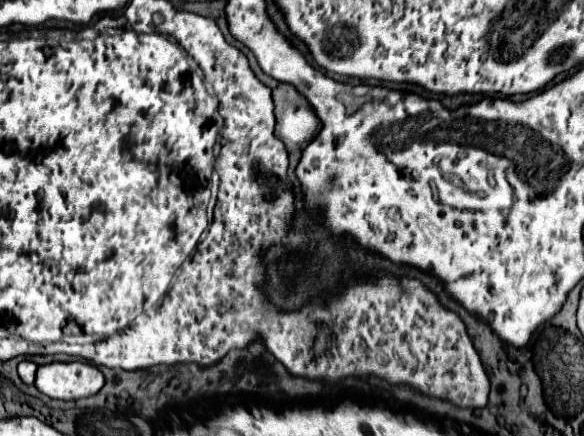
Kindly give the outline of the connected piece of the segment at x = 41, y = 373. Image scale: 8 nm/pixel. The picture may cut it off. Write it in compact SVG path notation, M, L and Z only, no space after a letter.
M52 362L38 368L34 384L50 398L78 400L94 396L104 386L104 374L86 362Z

